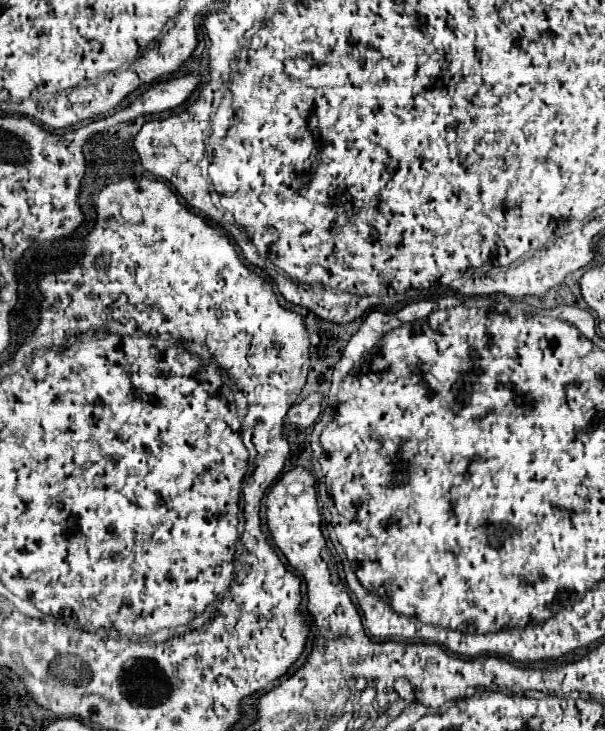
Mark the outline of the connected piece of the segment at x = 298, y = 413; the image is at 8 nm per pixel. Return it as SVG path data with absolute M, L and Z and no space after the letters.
M308 394L302 402L294 404L288 410L288 422L296 428L308 428L316 422L322 410L322 394Z

